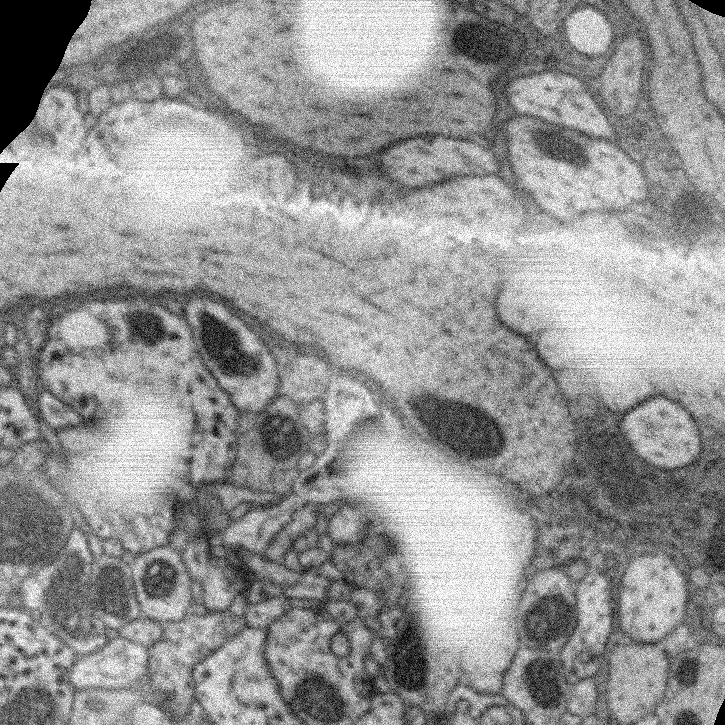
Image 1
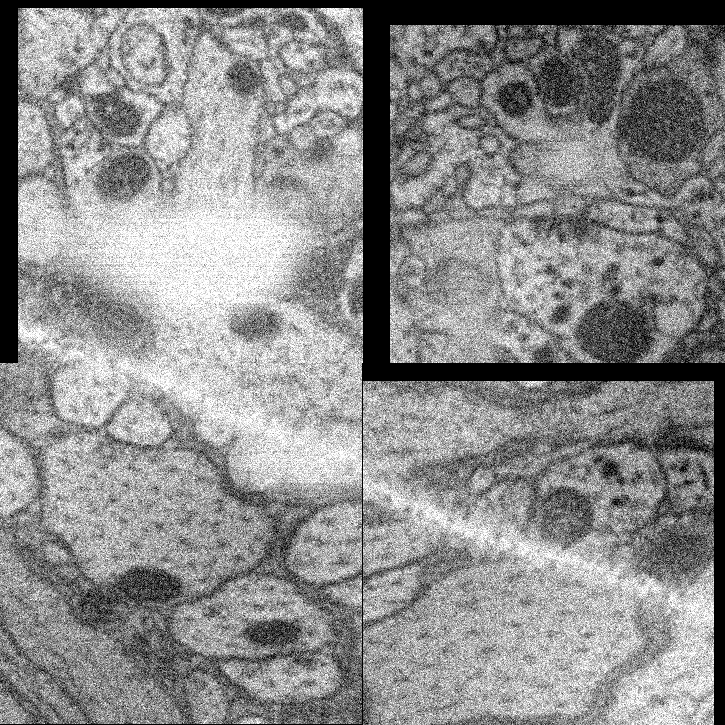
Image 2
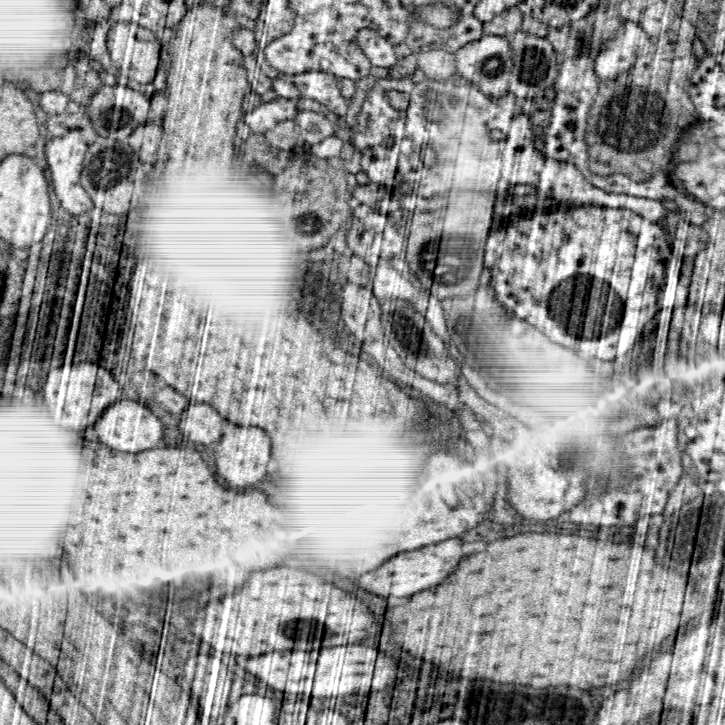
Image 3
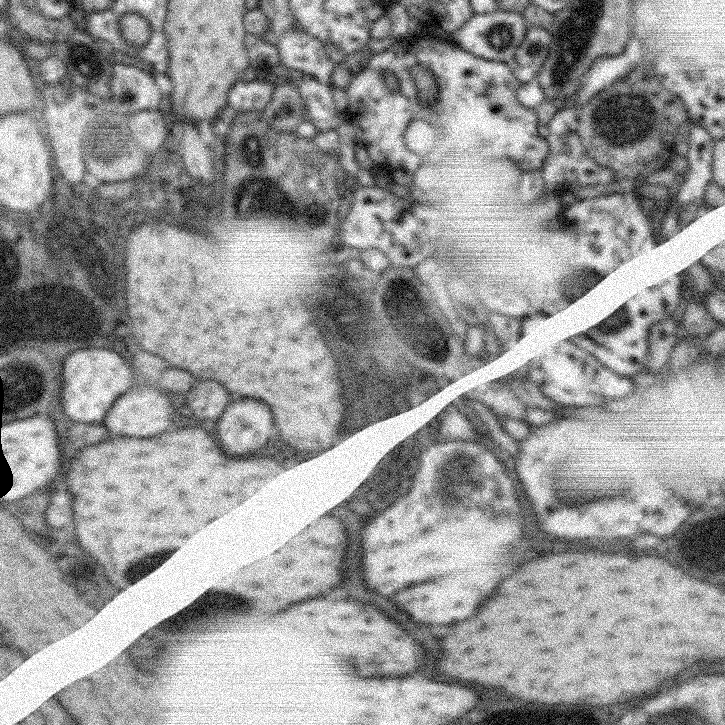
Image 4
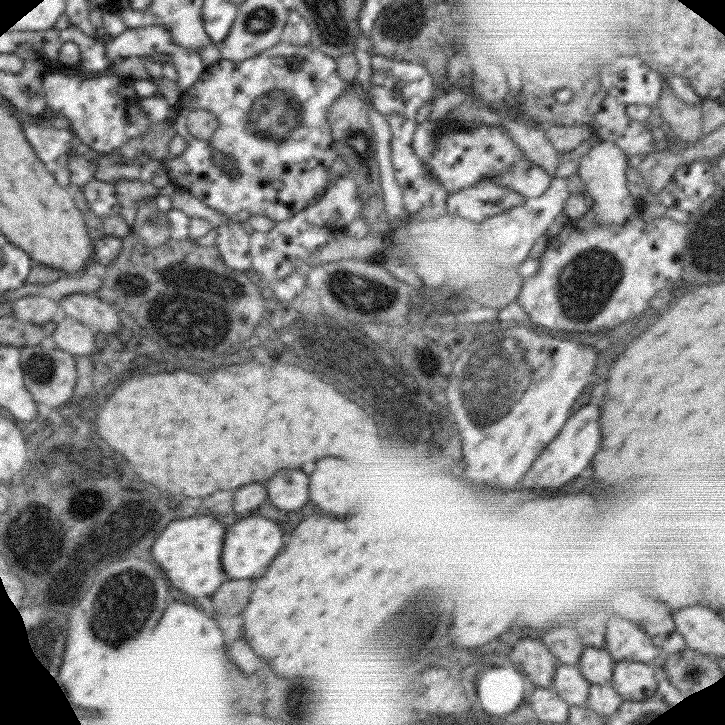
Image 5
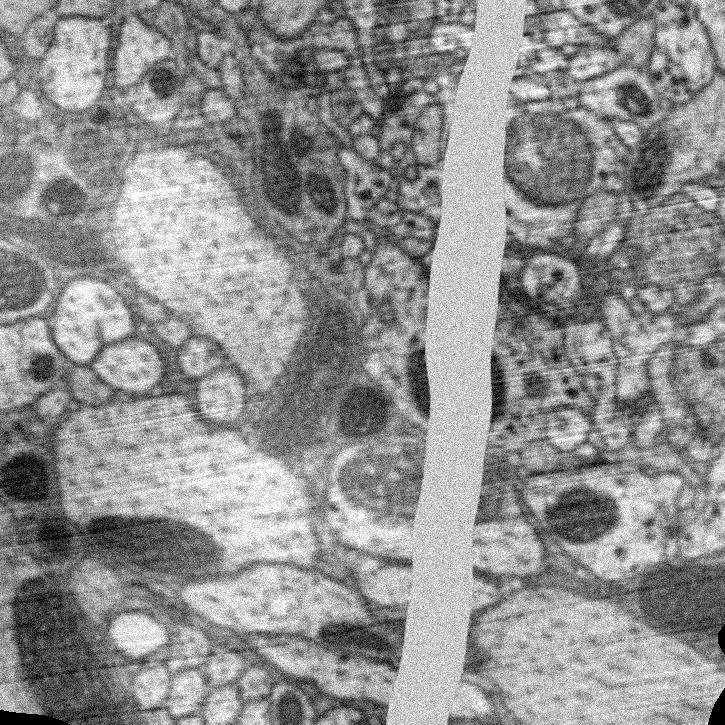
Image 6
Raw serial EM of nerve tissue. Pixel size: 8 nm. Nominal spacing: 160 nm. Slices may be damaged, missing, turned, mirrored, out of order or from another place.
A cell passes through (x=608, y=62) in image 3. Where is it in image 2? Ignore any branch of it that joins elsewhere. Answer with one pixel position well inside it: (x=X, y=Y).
(x=673, y=42)

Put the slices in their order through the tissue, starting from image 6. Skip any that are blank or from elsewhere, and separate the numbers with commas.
6, 5, 4, 3, 2, 1

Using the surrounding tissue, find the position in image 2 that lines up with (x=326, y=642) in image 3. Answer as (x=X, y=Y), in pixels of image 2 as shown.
(x=325, y=646)

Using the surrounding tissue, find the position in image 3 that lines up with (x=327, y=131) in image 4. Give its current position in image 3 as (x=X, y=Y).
(x=326, y=146)

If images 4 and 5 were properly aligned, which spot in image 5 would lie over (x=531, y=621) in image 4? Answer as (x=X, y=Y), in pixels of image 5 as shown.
(x=632, y=433)

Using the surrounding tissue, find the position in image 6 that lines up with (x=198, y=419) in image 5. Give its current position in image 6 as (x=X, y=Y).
(x=209, y=252)

